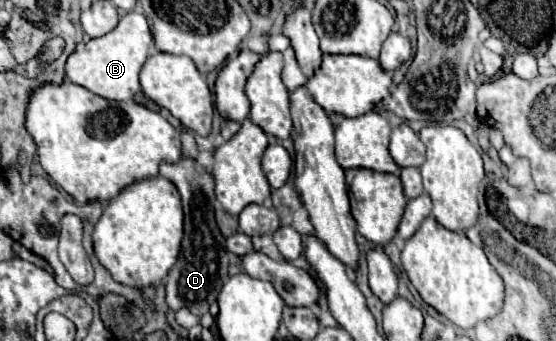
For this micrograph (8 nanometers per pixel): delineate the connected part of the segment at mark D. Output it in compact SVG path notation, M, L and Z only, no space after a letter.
M180 157L176 163L162 161L160 175L168 177L180 191L184 205L184 239L182 253L178 255L176 265L168 273L166 281L166 303L174 311L188 307L194 315L202 317L208 313L210 305L216 301L224 281L228 279L228 253L226 239L218 231L214 221L214 177L194 159Z

